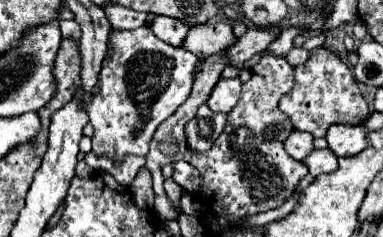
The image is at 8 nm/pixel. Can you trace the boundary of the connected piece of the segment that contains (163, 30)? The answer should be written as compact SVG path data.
M158 16L156 22L152 22L152 32L160 40L164 40L172 46L182 46L188 30L190 30L188 22L178 20L178 18L170 18L170 16Z

